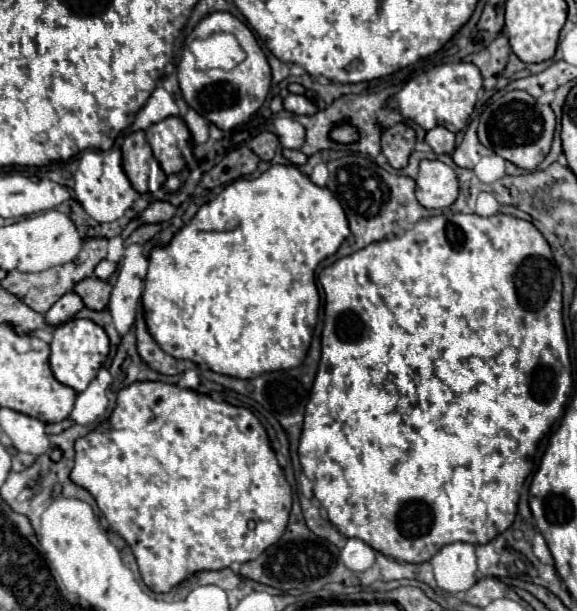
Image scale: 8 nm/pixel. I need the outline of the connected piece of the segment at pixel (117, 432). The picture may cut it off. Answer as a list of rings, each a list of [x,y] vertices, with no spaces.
[[[151,380],[133,382],[119,392],[117,406],[111,412],[111,416],[105,422],[101,422],[93,432],[89,432],[87,436],[75,442],[75,452],[77,456],[75,456],[75,466],[71,470],[71,480],[77,486],[85,488],[95,498],[101,514],[109,522],[109,528],[121,534],[123,540],[131,546],[141,578],[153,592],[169,592],[173,586],[177,586],[179,582],[183,582],[185,578],[201,570],[223,570],[223,568],[229,568],[233,562],[243,564],[243,562],[255,560],[269,544],[275,544],[281,538],[287,526],[287,518],[291,510],[291,486],[283,476],[283,470],[275,458],[275,452],[269,444],[265,428],[249,410],[231,406],[227,402],[215,402],[205,394],[177,388],[175,384],[167,384],[167,382],[151,382]]]

